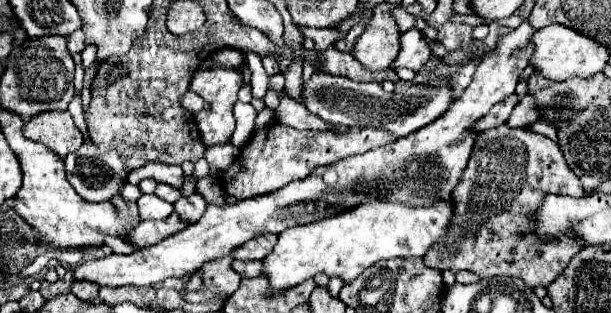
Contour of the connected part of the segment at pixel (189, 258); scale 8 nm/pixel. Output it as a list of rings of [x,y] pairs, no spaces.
[[[523,19],[517,29],[503,35],[497,41],[497,45],[487,51],[487,55],[483,57],[483,61],[479,63],[473,75],[471,85],[461,93],[461,97],[457,97],[455,105],[451,105],[451,109],[443,113],[439,121],[425,125],[423,129],[411,133],[409,137],[403,137],[385,147],[377,147],[361,155],[351,155],[331,165],[323,165],[315,169],[309,177],[293,181],[273,193],[243,199],[227,207],[209,205],[201,221],[197,221],[183,233],[175,233],[163,239],[161,243],[155,243],[131,255],[111,253],[103,259],[85,261],[73,269],[73,277],[79,281],[93,281],[97,285],[109,285],[109,287],[121,287],[121,285],[149,287],[149,285],[157,285],[165,281],[167,277],[183,277],[199,269],[207,261],[225,257],[231,249],[241,247],[253,237],[259,237],[265,233],[279,235],[281,231],[289,227],[323,219],[327,215],[327,209],[331,209],[331,205],[325,205],[325,203],[333,187],[341,187],[349,183],[375,187],[377,195],[387,197],[389,201],[407,201],[409,205],[427,205],[431,197],[449,197],[455,185],[459,183],[459,177],[469,161],[469,155],[477,137],[477,133],[471,131],[471,125],[479,117],[489,113],[489,109],[495,103],[515,93],[517,79],[523,73],[523,69],[529,65],[531,55],[535,51],[535,45],[531,43],[531,37],[535,35],[535,31],[537,29],[529,25],[527,19]]]

